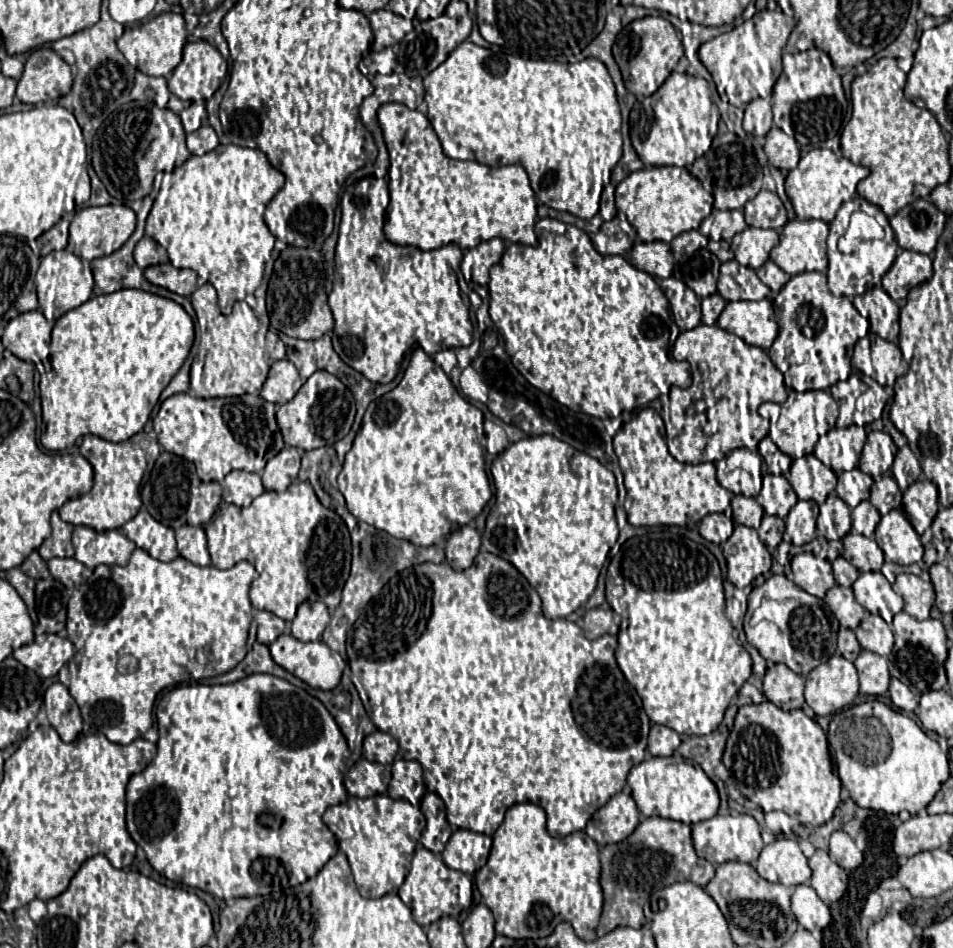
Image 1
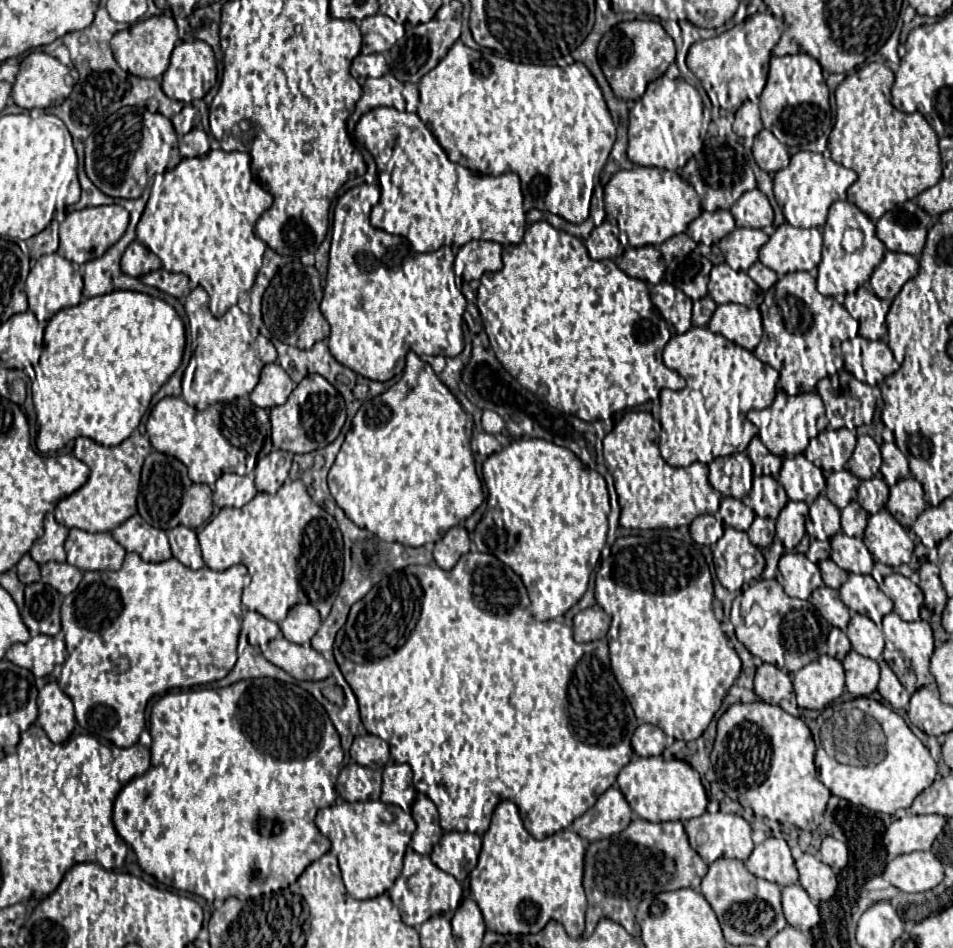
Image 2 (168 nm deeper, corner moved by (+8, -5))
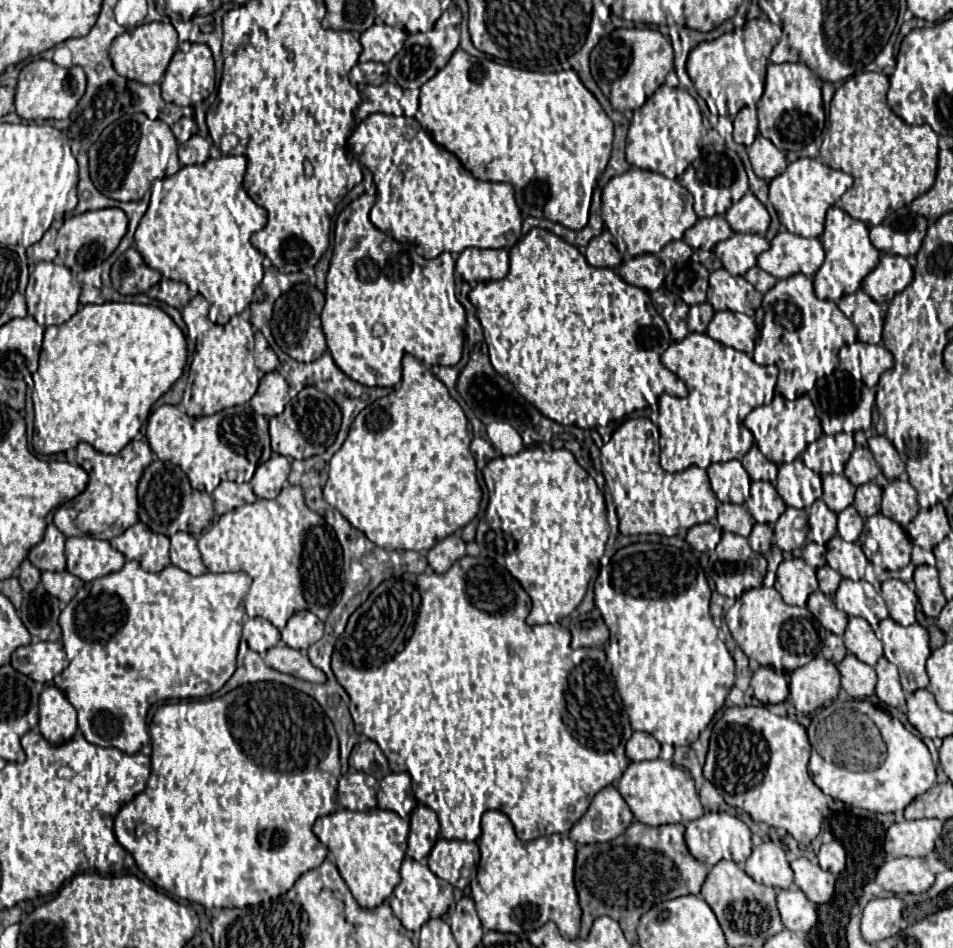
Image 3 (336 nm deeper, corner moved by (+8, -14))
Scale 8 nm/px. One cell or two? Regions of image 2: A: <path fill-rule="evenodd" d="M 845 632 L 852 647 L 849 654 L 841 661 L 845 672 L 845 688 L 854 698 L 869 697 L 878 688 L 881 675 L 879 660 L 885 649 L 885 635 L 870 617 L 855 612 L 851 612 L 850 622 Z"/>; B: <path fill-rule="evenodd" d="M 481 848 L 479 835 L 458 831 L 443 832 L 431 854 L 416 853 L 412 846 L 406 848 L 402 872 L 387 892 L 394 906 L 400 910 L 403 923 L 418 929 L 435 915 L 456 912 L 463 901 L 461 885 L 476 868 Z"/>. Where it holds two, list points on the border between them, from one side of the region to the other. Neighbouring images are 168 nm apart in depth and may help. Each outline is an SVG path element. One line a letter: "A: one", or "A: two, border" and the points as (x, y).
A: two, border (852, 650), (865, 656), (878, 662)
B: two, border (429, 854), (429, 858), (439, 868), (454, 876), (461, 883)

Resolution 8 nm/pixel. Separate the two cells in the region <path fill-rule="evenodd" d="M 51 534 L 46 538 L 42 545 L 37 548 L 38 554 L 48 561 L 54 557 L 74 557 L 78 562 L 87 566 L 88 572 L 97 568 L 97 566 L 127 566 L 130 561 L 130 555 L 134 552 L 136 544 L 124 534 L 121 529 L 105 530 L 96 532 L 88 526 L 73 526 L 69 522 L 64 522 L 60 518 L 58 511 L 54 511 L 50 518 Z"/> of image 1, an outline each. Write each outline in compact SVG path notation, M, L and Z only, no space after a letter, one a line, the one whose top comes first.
M54 511L50 518L51 534L42 545L37 548L38 554L48 561L54 557L73 557L75 550L72 543L73 524L64 522L60 518L58 511Z
M88 526L73 528L72 543L76 560L87 566L88 572L97 566L127 566L136 544L121 529L96 532Z

